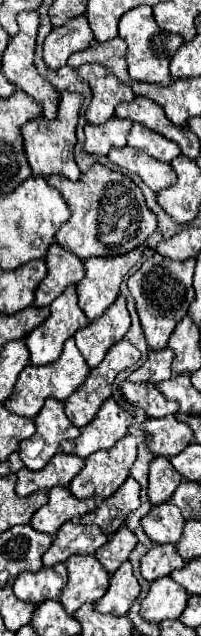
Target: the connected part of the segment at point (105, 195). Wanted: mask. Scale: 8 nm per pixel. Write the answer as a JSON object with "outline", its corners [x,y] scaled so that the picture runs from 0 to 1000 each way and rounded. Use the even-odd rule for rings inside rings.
{"outline":[[[463,258],[383,286],[353,286],[323,277],[244,277],[234,286],[303,302],[353,330],[353,343],[284,362],[274,381],[403,409],[632,399],[711,387],[781,358],[781,343],[731,330],[711,302],[662,283],[502,258]]]}

